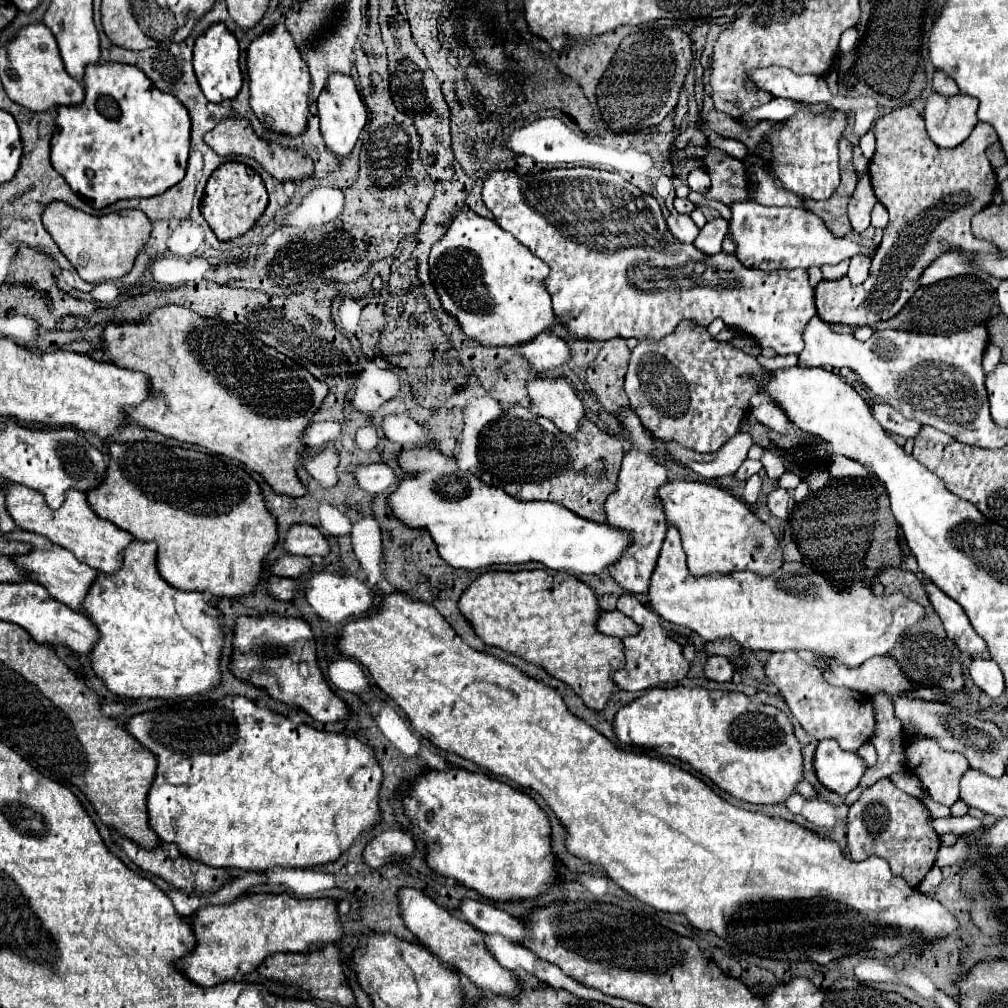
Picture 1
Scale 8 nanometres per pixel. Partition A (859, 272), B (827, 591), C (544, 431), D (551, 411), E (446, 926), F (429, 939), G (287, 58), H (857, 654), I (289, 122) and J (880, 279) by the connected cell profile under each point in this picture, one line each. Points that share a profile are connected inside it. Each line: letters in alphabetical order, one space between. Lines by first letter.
A
B H
C
D
E F
G I
J

